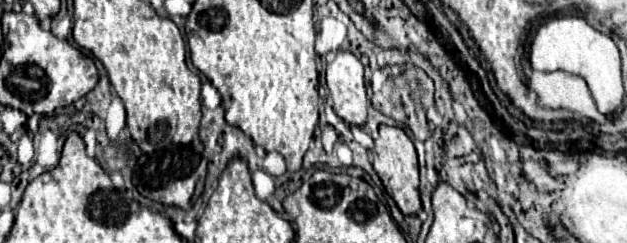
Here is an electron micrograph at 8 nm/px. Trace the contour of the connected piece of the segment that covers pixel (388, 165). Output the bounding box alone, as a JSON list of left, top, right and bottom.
[373,126,421,216]

